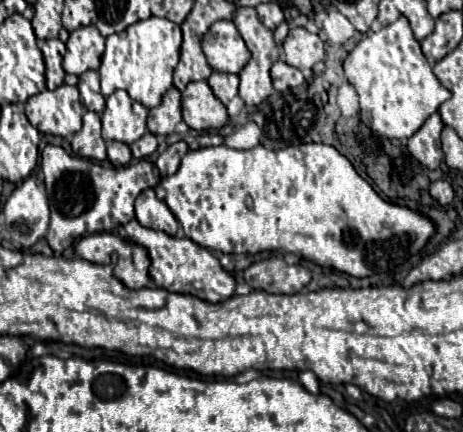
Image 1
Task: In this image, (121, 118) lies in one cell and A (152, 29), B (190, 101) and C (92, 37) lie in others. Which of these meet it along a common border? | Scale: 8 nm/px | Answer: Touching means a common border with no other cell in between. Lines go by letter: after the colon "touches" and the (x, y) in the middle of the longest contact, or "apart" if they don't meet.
A: touches (129, 97)
B: apart
C: apart

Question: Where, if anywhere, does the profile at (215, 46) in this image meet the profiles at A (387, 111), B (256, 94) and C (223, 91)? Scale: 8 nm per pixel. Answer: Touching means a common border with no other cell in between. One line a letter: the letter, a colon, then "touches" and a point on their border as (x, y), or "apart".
A: apart
B: touches (245, 45)
C: touches (225, 72)

